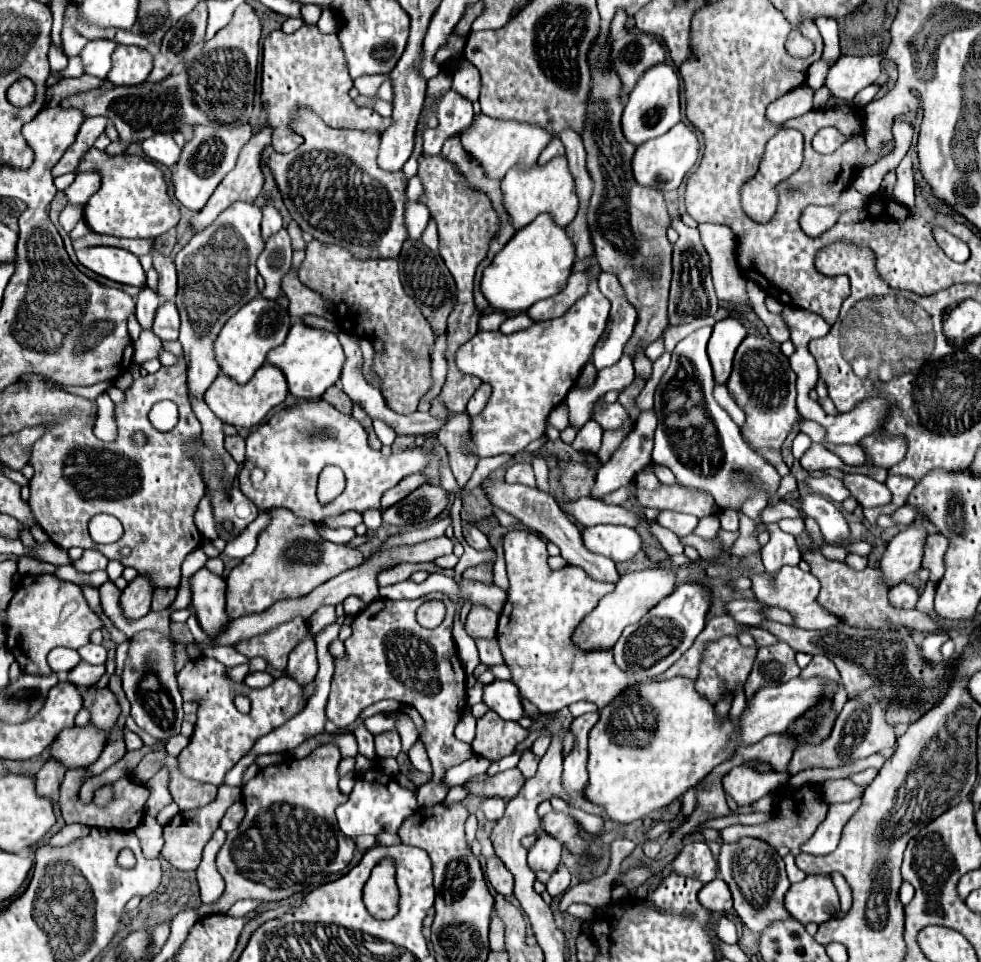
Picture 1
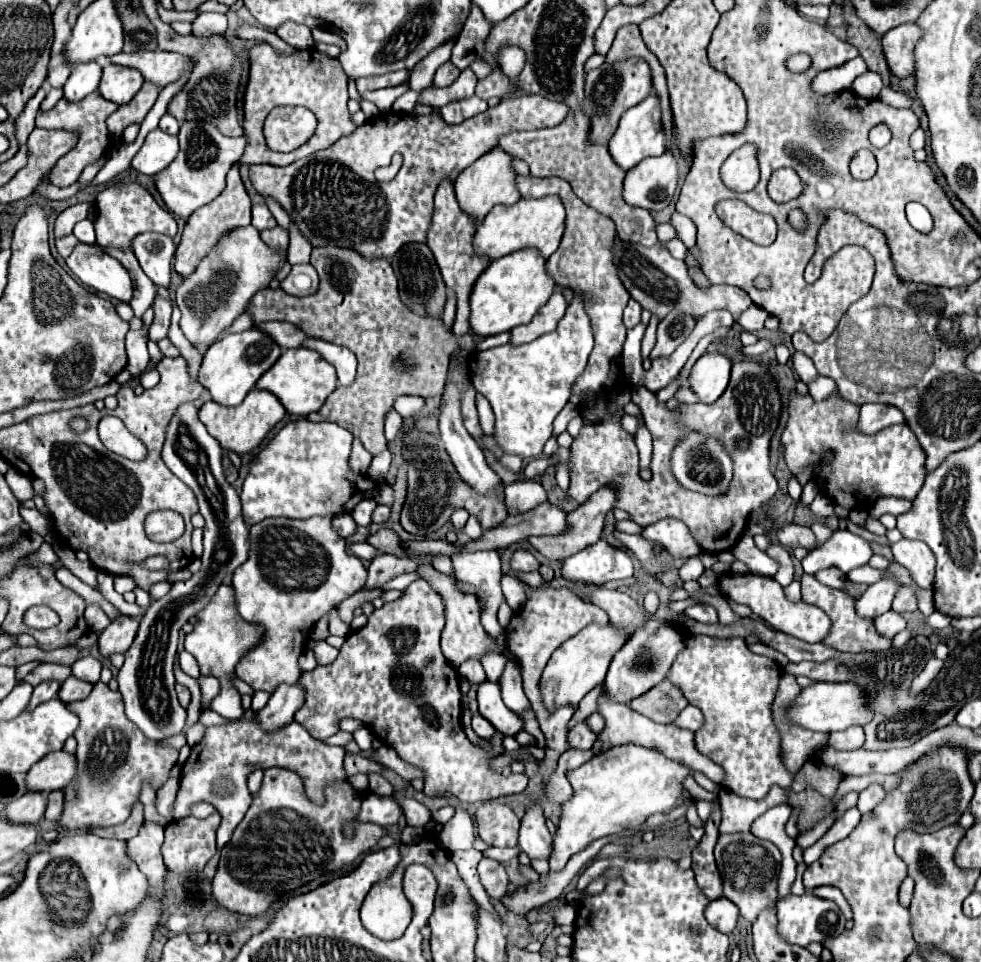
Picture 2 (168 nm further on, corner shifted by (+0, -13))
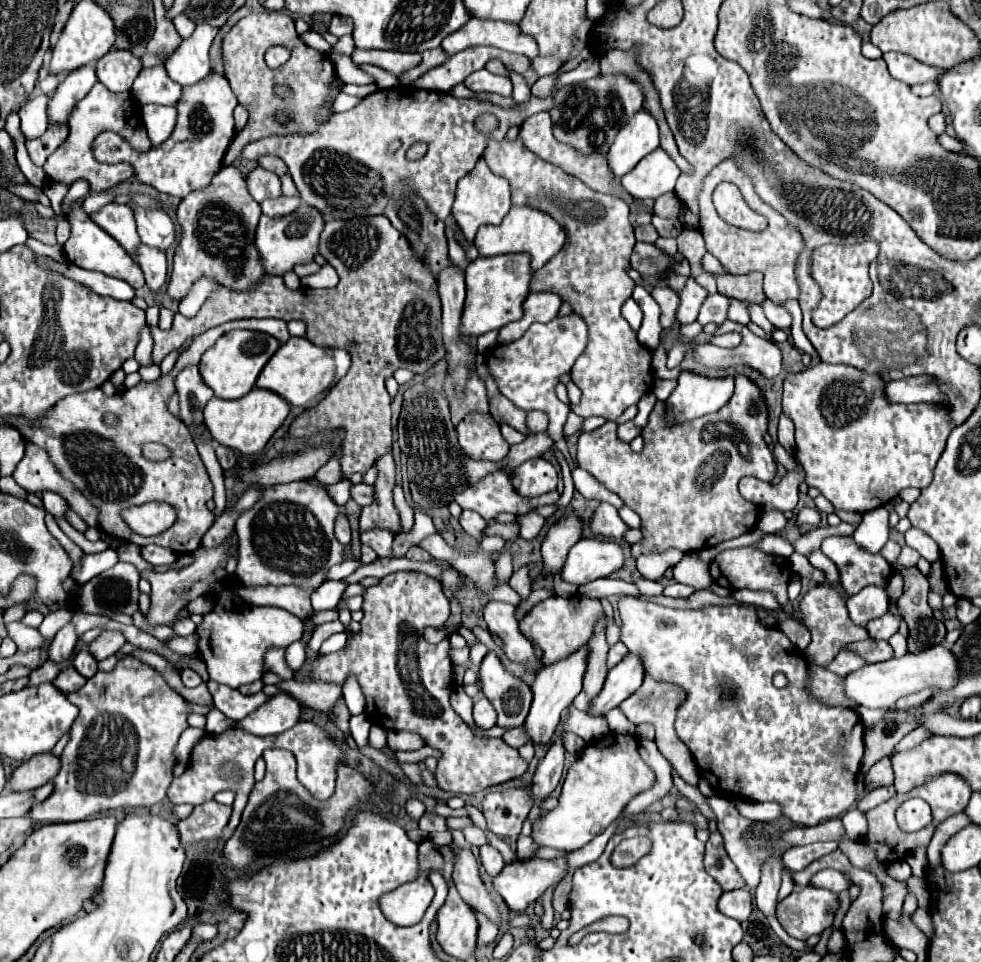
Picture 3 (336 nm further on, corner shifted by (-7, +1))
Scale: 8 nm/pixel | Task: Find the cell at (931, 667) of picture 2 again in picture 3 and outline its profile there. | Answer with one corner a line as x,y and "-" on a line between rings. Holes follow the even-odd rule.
926,688
926,690
922,690
922,692
918,692
918,694
904,696
896,702
896,708
918,708
918,706
922,706
926,700
930,700
932,694
934,694
934,690
932,690
932,688

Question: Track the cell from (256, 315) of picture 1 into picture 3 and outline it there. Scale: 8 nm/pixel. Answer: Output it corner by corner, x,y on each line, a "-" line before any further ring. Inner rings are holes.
232,330
230,334
224,334
210,350
204,352
200,360
200,378
208,388
212,388
216,398
238,400
254,388
260,370
272,358
278,346
278,340
270,338
270,334
252,330

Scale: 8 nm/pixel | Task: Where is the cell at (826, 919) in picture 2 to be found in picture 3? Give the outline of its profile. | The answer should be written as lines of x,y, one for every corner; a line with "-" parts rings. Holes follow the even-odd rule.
806,886
800,892
792,892
778,904
776,918
788,936
806,940
830,928
834,924
836,910
838,896
834,892

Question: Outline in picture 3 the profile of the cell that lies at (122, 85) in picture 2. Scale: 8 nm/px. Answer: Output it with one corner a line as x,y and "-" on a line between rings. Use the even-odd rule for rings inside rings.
110,50
96,62
96,76
112,92
128,92
140,74
142,62
130,50

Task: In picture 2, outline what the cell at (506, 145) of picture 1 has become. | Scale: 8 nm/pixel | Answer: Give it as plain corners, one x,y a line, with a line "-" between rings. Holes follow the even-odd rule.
495,146
487,154
483,154
479,160
475,160
471,166
467,166
463,172
459,172
459,176
455,180
455,194
457,194
461,208
467,214
477,216
481,222
483,216
487,216
487,212
495,204
515,204
521,198
521,194
517,190
517,182
515,182
517,172
511,166
513,160
515,158
511,154
507,154
505,150

